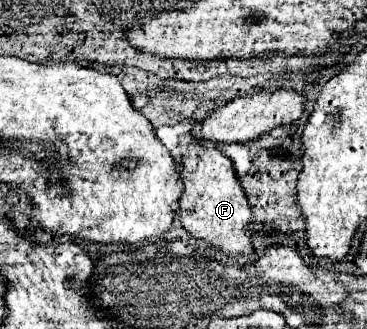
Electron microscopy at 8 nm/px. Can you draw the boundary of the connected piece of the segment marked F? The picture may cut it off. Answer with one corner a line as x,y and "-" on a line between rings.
185,136
183,152
183,194
179,200
179,218
187,234
195,240
217,248
225,256
249,256
251,246
251,208
247,196
235,176
233,162
221,152
221,148
203,148
193,144
193,136

